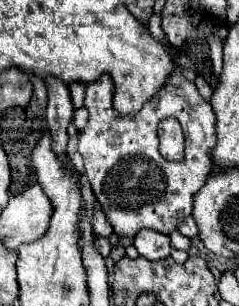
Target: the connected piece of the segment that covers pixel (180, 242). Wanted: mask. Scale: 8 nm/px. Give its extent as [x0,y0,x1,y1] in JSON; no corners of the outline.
[170,230,191,251]

